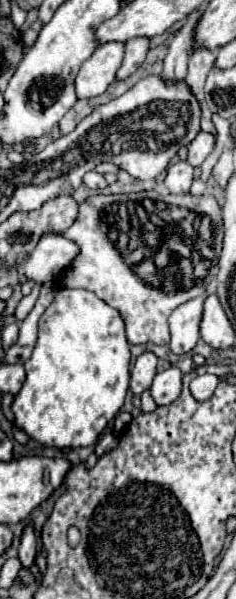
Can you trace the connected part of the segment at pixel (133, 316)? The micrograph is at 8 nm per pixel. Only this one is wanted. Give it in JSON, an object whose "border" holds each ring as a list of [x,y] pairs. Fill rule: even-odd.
{"border":[[[94,195],[88,201],[80,203],[78,219],[68,231],[62,233],[64,237],[80,245],[80,255],[76,257],[76,261],[72,261],[68,273],[74,273],[74,287],[94,291],[102,301],[106,301],[110,307],[120,311],[126,323],[126,337],[130,345],[146,345],[146,343],[168,345],[170,343],[170,331],[168,331],[170,313],[178,305],[198,297],[200,293],[192,293],[192,289],[178,291],[178,293],[166,293],[162,289],[154,289],[146,285],[138,275],[134,275],[132,269],[124,263],[118,249],[114,247],[114,243],[108,239],[108,233],[102,229],[104,207],[108,205],[112,205],[110,195]]]}

